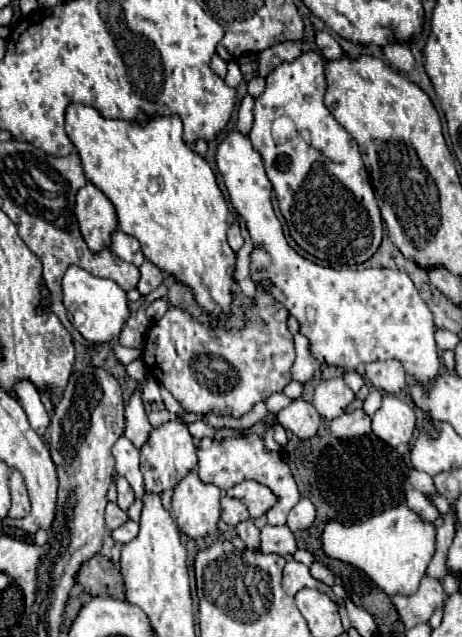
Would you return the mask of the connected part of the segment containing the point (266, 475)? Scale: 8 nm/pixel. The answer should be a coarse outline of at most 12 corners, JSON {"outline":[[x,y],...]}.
{"outline":[[203,438],[197,476],[229,490],[243,480],[279,498],[267,512],[283,526],[299,502],[289,466],[261,438]]}

